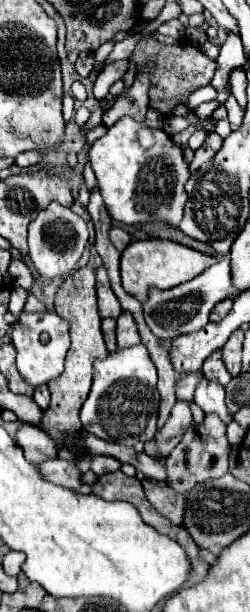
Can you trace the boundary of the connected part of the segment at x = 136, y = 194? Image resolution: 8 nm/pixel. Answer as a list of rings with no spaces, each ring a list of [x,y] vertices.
[[[123,117],[107,135],[97,139],[89,151],[103,201],[109,215],[125,225],[143,225],[161,221],[177,227],[187,203],[185,183],[191,177],[183,147],[163,129],[151,129],[145,123]]]

